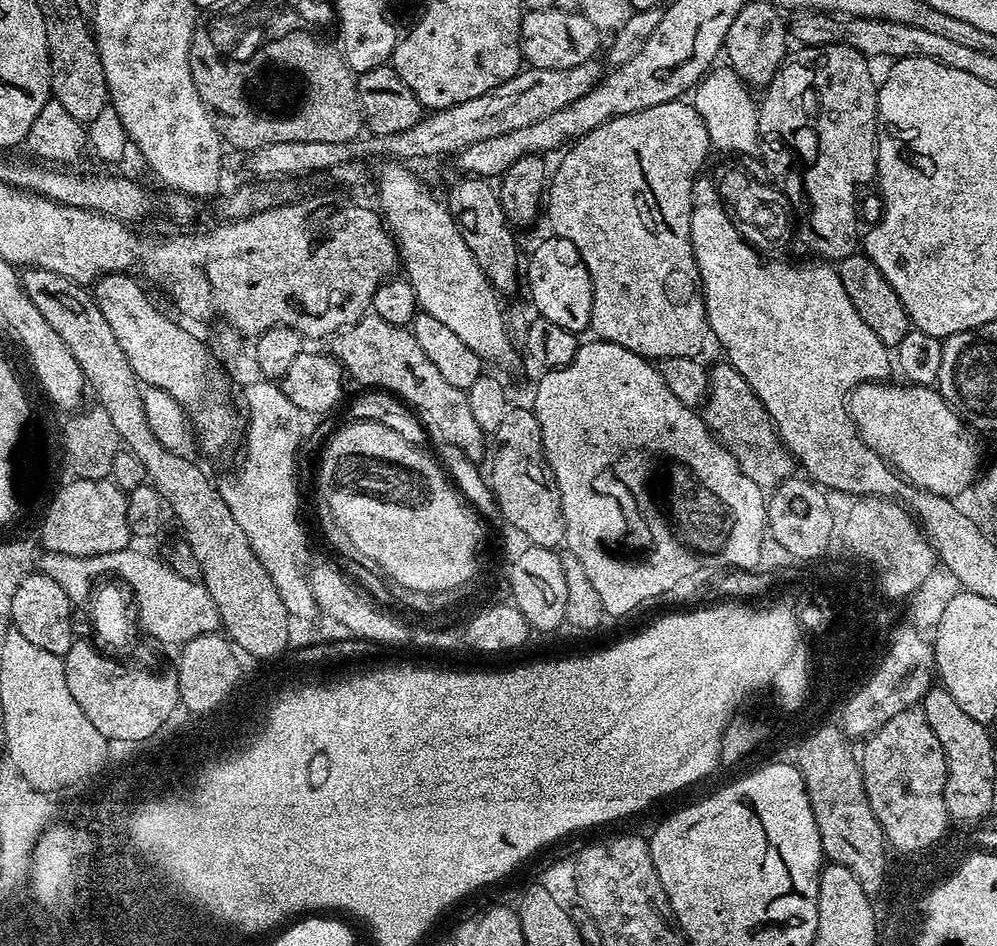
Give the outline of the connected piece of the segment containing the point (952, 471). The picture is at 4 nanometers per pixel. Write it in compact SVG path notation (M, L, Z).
M907 382L892 383L859 384L848 397L848 412L866 446L870 446L870 450L874 450L914 488L949 498L956 498L959 492L967 493L981 471L977 433L960 419L960 415L940 397L935 387Z

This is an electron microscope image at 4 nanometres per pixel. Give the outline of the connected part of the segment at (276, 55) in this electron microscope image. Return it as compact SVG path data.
M192 36L190 42L190 74L198 90L198 98L212 116L221 141L241 148L244 154L251 154L263 144L274 142L346 142L361 135L362 99L357 92L357 77L354 75L339 51L331 52L328 44L308 40L308 36L292 36L292 40L280 40L272 48L264 48L256 60L248 64L224 64L216 60L208 36Z

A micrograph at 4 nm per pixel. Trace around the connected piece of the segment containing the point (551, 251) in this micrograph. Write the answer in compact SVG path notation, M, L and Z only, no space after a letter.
M555 234L549 237L526 260L526 288L528 284L532 304L536 307L535 315L541 320L549 320L562 326L562 330L587 333L592 323L592 283L586 270L586 262L582 262L582 254L578 254L574 242L566 242L566 238Z

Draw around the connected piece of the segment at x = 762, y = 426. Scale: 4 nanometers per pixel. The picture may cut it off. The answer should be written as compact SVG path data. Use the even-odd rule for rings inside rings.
M721 362L721 364L716 364L710 368L708 372L708 398L702 405L702 415L704 425L712 431L712 435L724 447L730 450L730 454L738 462L742 474L746 474L746 478L750 478L750 482L754 482L759 488L771 490L777 488L784 480L793 479L795 472L792 471L797 471L798 468L795 456L782 442L766 406L762 406L762 402L746 382L746 378L742 378L742 374L738 374L738 370L734 370L732 364Z

